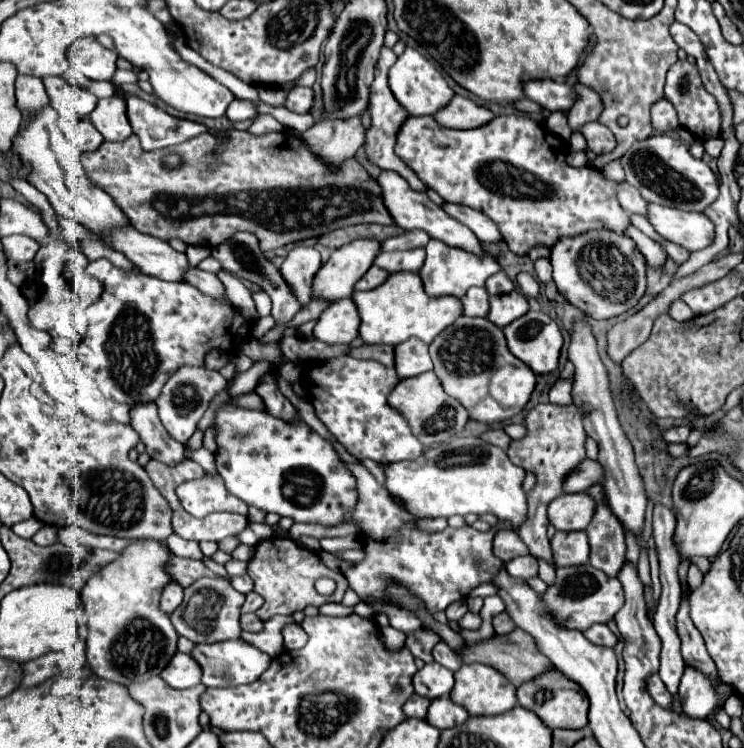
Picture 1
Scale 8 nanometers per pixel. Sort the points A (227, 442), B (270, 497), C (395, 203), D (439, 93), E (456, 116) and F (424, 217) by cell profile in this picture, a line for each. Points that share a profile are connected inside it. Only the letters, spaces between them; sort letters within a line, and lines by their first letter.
A B
C F
D
E

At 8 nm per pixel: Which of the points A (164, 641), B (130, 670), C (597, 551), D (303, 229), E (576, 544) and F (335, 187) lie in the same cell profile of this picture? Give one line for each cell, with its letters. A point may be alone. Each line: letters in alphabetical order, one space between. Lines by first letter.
A B
C
D F
E

